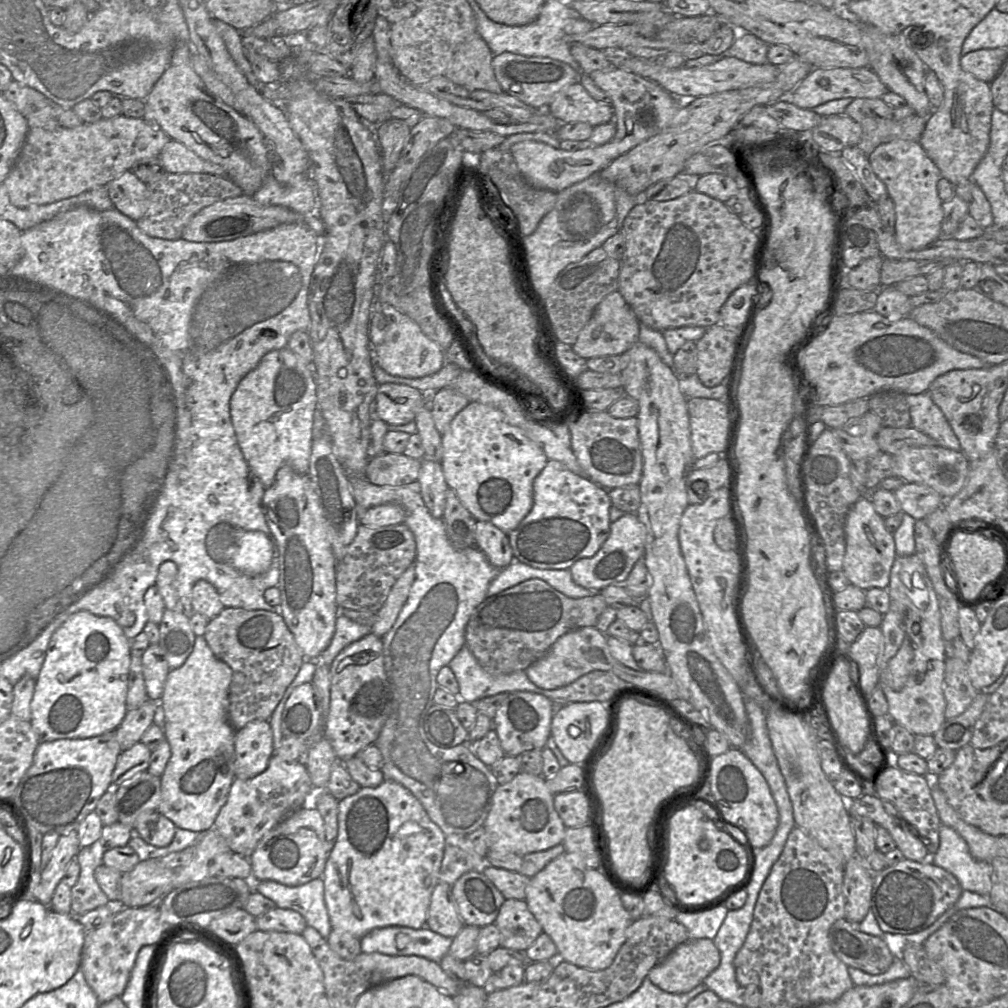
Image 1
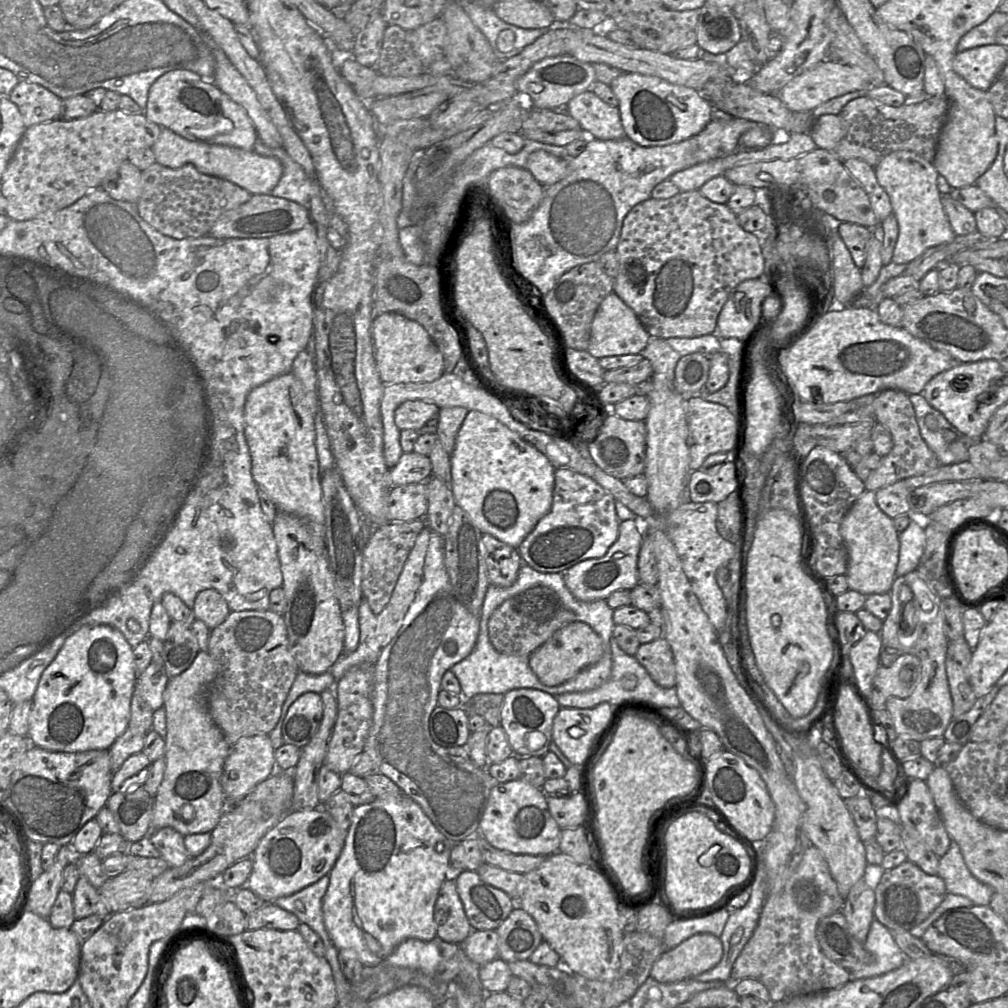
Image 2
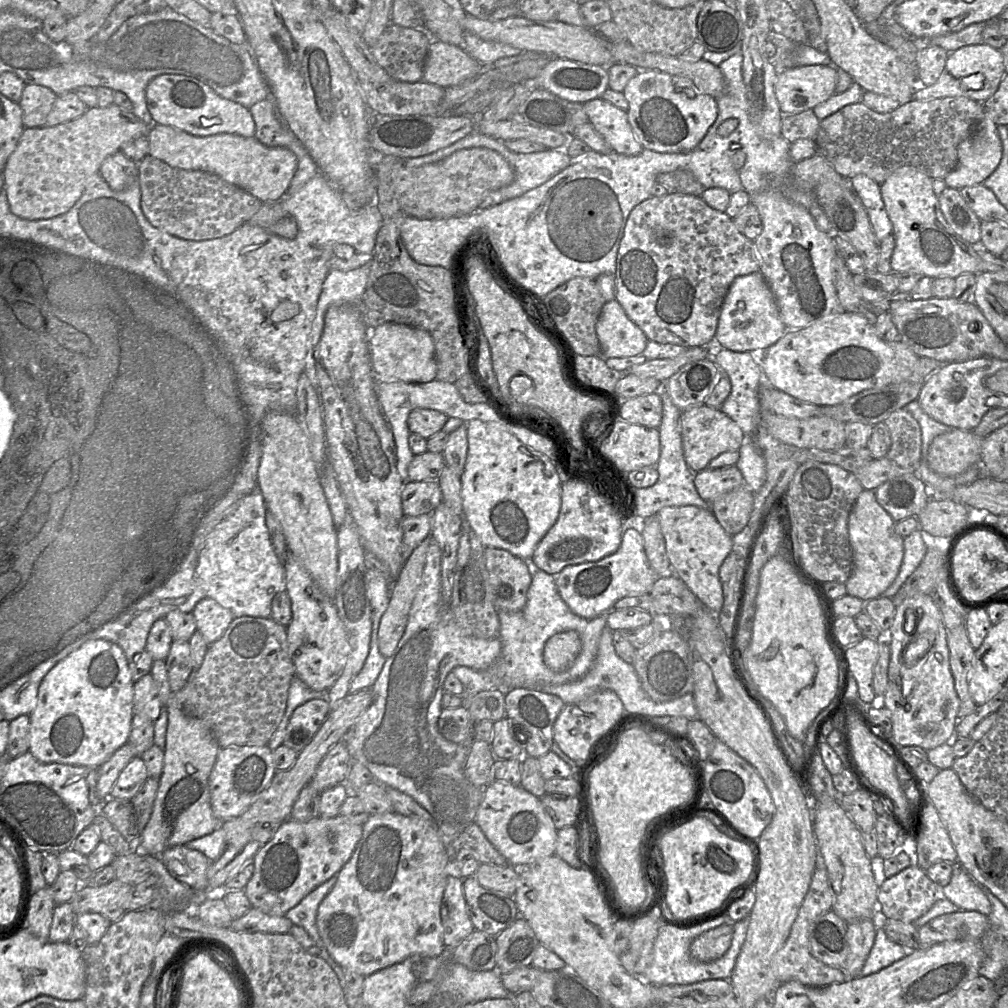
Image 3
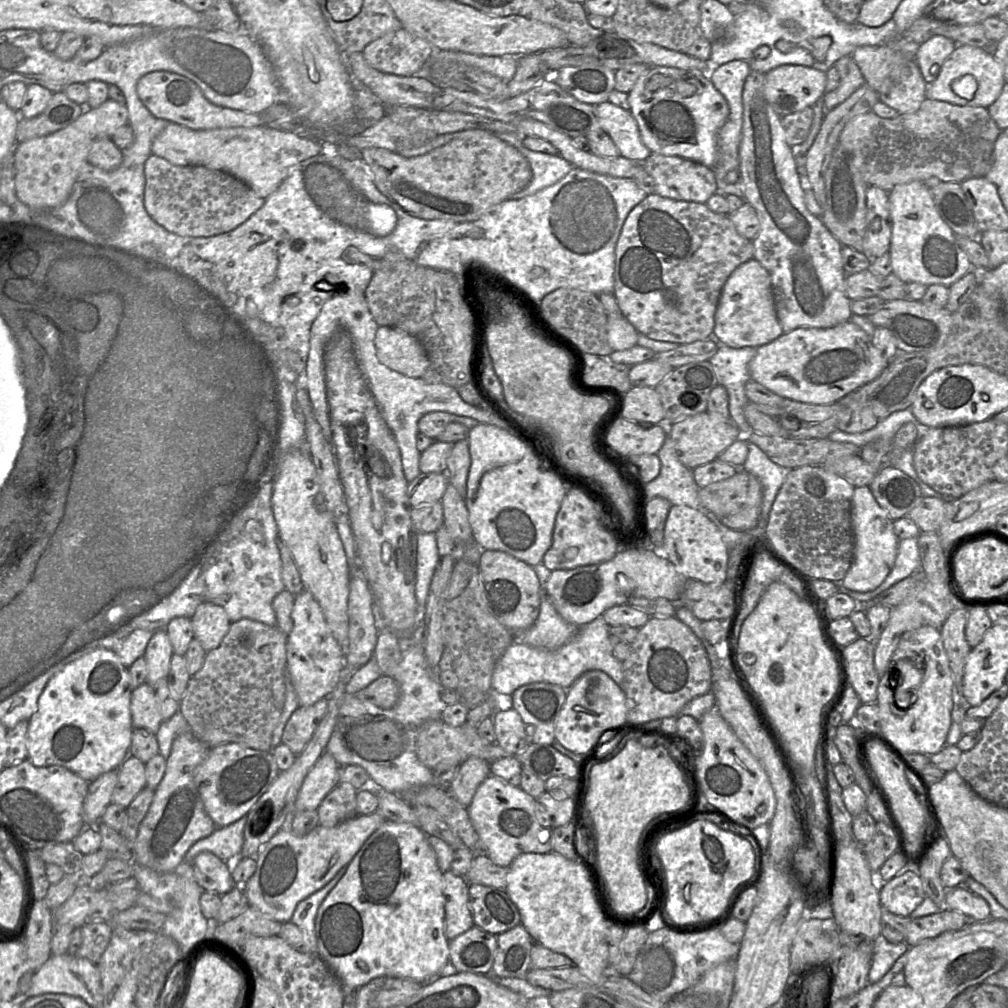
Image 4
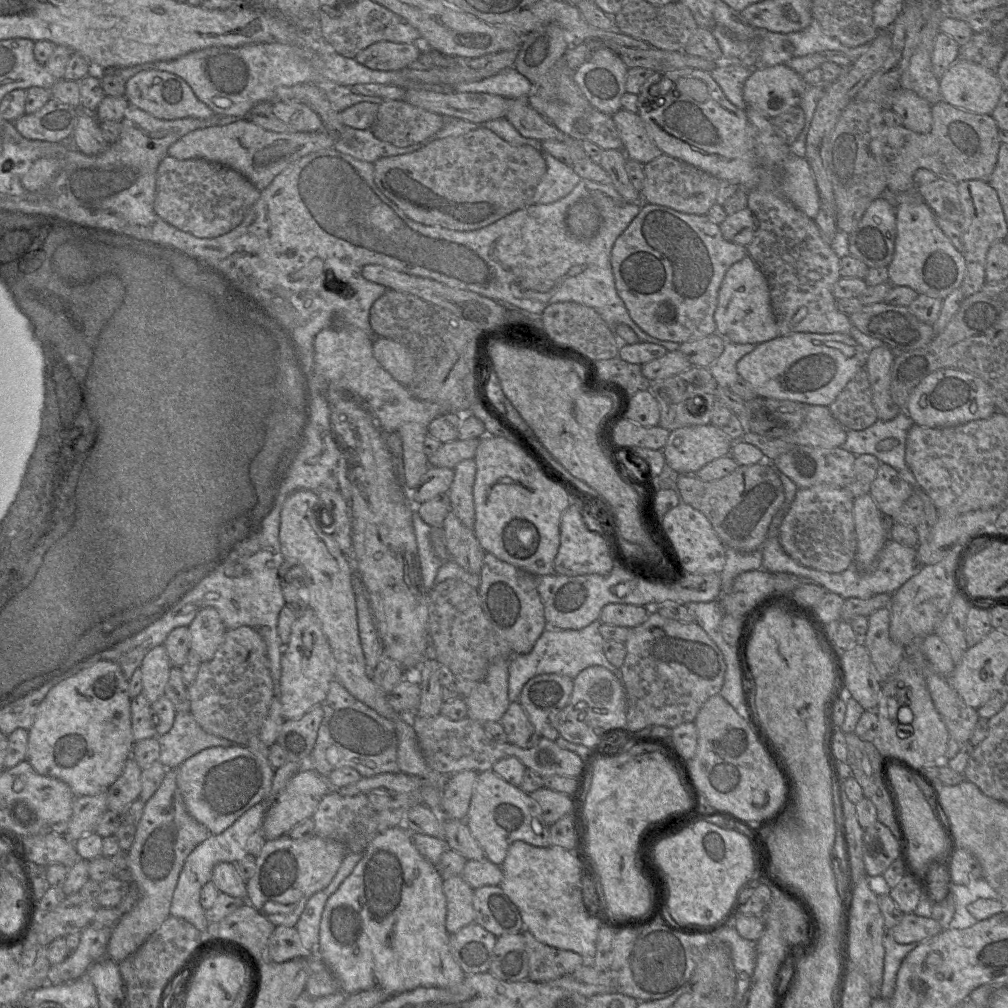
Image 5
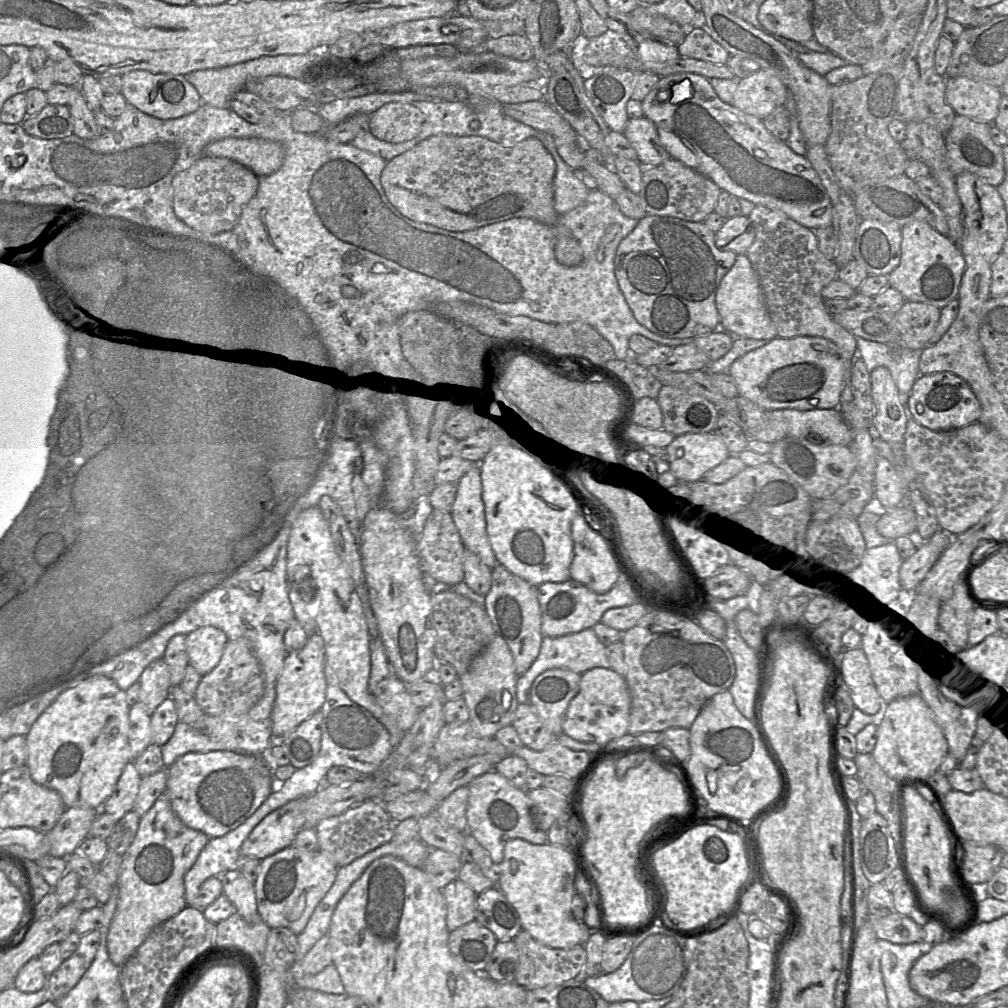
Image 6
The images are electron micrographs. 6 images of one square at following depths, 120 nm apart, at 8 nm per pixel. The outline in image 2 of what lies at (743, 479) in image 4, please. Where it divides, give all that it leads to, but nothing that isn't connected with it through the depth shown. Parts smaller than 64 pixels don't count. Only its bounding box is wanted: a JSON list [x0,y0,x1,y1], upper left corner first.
[716,494,743,543]

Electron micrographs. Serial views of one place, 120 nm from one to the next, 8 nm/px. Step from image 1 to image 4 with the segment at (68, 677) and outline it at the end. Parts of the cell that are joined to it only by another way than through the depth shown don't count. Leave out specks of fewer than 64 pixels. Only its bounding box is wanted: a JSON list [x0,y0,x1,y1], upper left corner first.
[27,649,132,782]

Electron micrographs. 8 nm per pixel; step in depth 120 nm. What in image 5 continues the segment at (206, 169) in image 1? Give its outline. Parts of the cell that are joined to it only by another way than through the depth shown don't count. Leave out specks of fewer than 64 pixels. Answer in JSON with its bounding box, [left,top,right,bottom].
[167,118,335,191]

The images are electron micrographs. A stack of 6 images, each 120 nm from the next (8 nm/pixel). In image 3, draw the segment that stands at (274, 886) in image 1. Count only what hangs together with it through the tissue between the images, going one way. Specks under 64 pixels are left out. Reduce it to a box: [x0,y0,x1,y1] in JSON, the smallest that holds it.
[286,875,337,949]

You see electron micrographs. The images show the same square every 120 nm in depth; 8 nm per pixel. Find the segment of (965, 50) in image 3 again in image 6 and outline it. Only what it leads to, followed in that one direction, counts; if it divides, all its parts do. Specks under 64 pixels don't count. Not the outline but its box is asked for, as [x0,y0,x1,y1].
[946,77,1001,124]

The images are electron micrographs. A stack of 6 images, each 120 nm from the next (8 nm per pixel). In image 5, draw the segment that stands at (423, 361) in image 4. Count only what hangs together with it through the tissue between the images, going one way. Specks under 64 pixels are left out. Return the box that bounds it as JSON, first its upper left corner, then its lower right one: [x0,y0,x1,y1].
[373,337,415,386]

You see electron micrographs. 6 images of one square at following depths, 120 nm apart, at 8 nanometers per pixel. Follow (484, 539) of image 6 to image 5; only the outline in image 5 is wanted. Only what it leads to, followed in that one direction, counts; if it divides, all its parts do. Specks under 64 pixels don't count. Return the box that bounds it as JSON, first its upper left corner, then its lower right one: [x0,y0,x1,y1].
[448,459,476,528]

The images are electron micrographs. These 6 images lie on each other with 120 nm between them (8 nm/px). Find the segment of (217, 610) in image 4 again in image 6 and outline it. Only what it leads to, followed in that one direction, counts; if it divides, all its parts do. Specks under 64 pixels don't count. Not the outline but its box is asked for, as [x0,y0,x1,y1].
[186,626,228,676]

